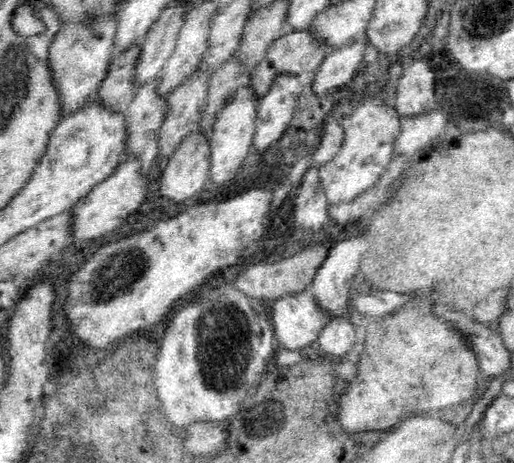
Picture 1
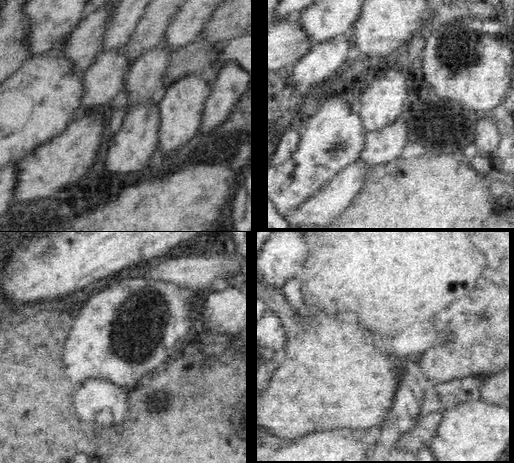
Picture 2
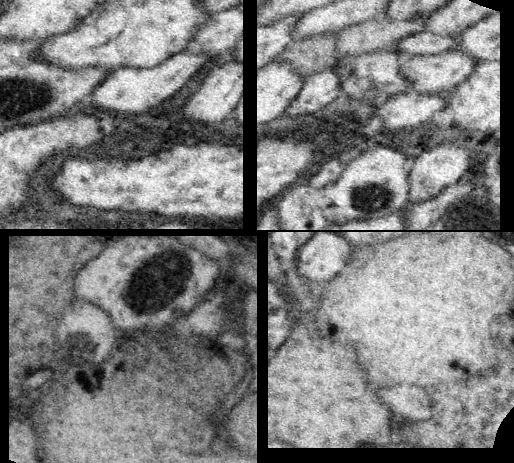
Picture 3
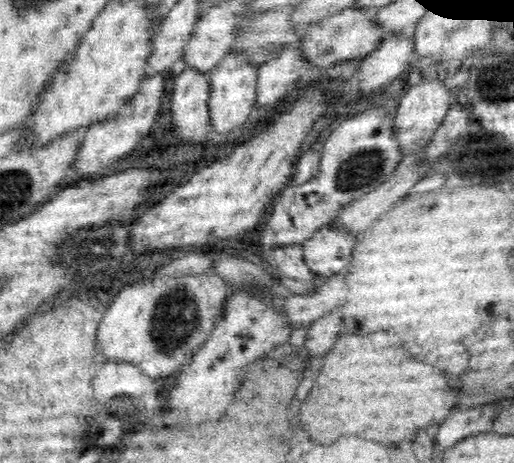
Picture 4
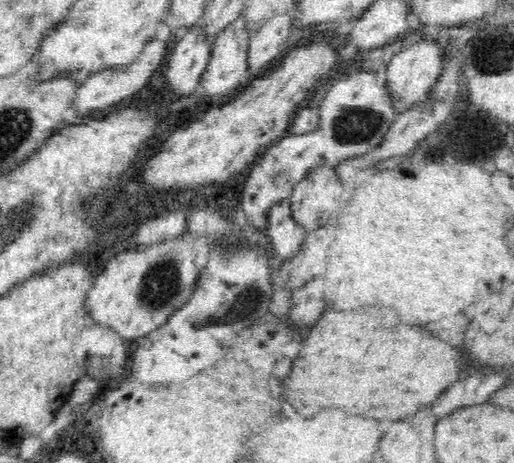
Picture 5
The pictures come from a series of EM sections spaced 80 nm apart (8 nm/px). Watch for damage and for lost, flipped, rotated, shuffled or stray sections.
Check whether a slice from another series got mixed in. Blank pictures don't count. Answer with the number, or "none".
none

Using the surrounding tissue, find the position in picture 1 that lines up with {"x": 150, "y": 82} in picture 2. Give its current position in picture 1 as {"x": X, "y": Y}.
{"x": 204, "y": 93}

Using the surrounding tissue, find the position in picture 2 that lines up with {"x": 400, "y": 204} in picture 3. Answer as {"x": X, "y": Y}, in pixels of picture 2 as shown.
{"x": 370, "y": 140}

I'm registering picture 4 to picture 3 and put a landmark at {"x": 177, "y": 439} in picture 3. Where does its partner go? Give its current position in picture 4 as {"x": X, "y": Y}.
{"x": 252, "y": 461}

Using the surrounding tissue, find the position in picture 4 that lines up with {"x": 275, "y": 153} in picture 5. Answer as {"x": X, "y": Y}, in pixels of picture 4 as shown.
{"x": 286, "y": 202}

